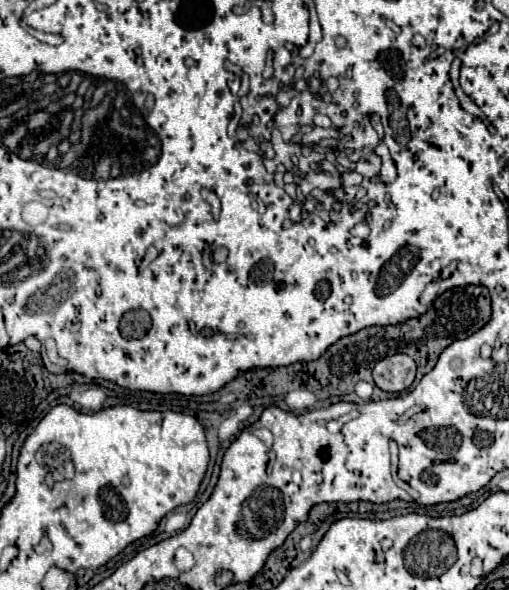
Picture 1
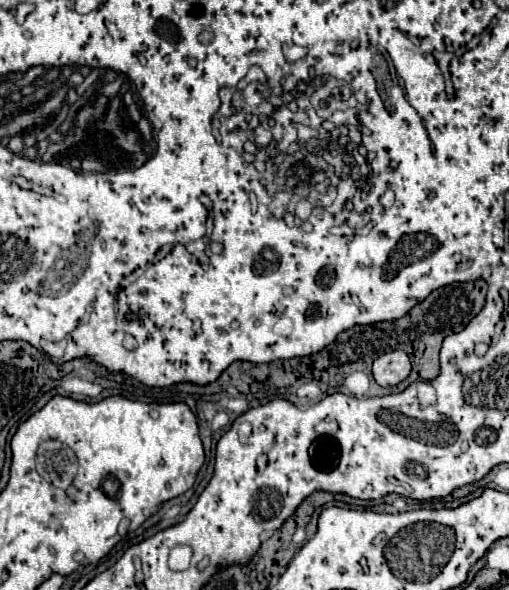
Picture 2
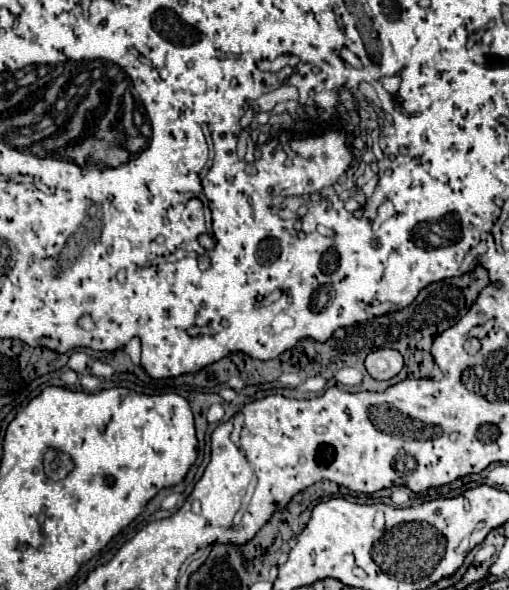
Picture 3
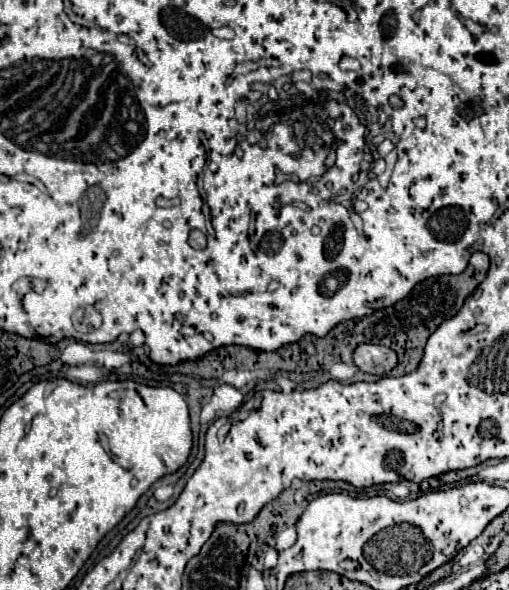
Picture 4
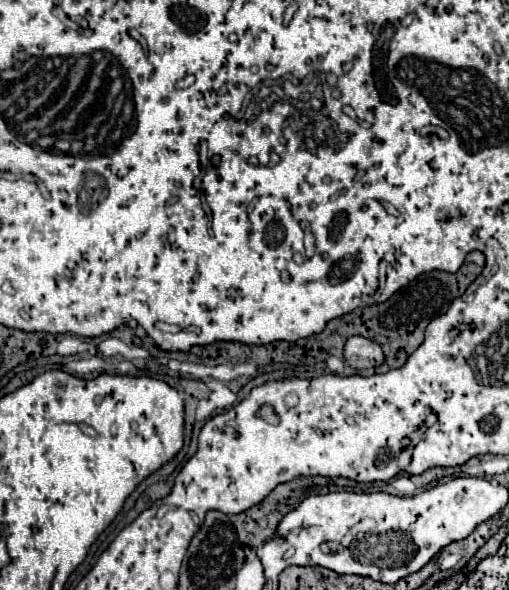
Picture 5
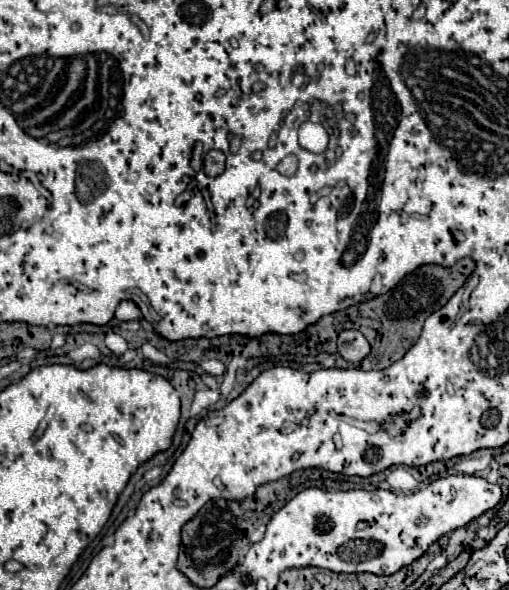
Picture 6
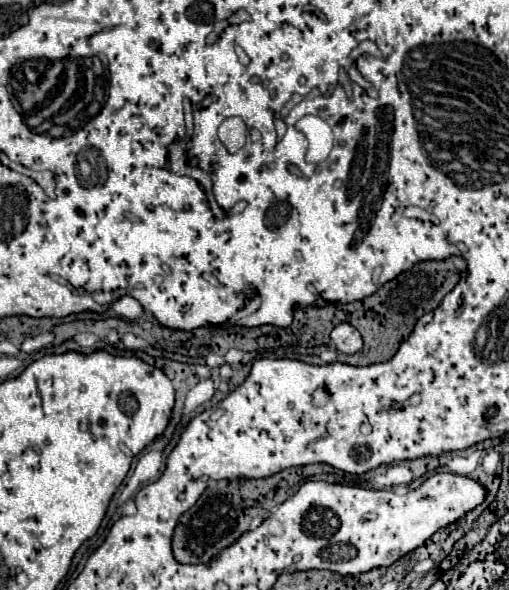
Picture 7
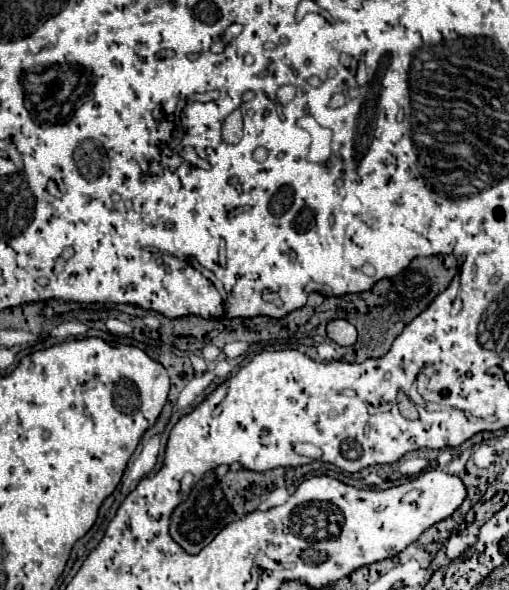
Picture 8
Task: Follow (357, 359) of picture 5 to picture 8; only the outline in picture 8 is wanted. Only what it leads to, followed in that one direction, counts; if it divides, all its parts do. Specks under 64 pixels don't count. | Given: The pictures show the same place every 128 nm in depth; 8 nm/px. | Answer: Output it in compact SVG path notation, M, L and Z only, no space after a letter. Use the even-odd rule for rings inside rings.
M332 320L328 322L328 338L338 346L352 346L356 342L356 328L348 320Z

